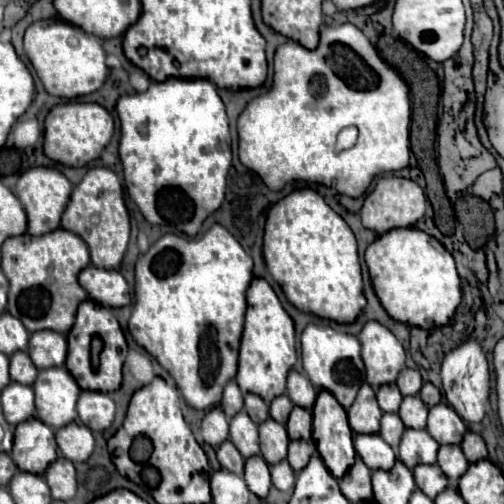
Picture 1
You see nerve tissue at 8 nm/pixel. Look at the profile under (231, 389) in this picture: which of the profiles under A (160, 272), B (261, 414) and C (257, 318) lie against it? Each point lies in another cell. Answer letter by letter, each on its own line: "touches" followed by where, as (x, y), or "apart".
A: touches (224, 387)
B: touches (243, 402)
C: touches (239, 387)

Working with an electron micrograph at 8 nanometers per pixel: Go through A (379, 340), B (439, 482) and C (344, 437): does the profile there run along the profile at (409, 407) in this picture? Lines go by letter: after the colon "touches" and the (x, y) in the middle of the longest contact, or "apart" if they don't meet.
A: apart
B: apart
C: apart

